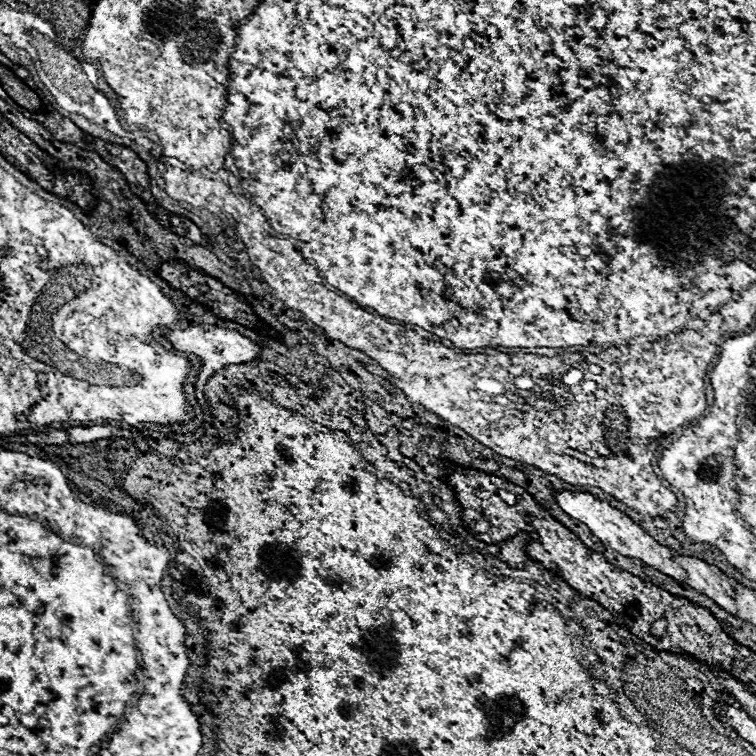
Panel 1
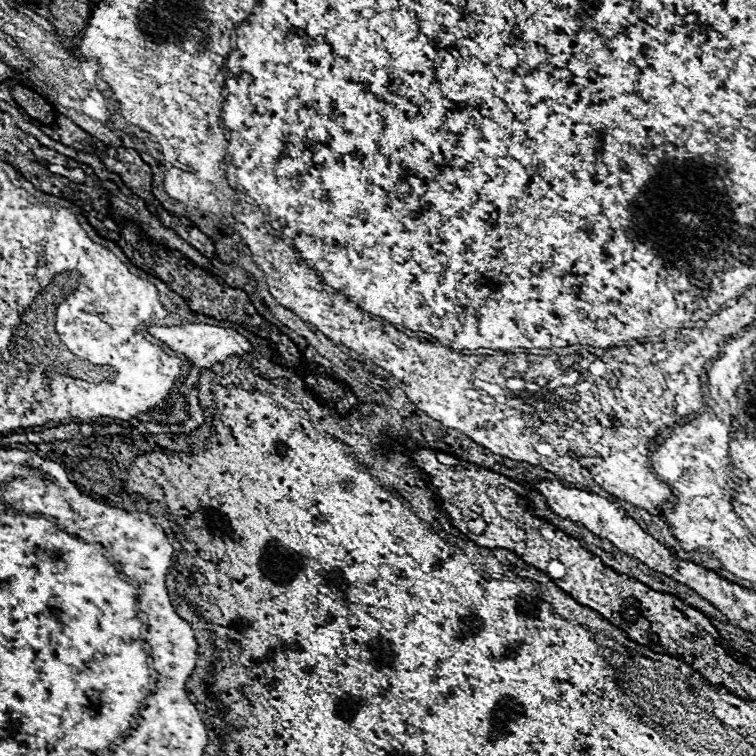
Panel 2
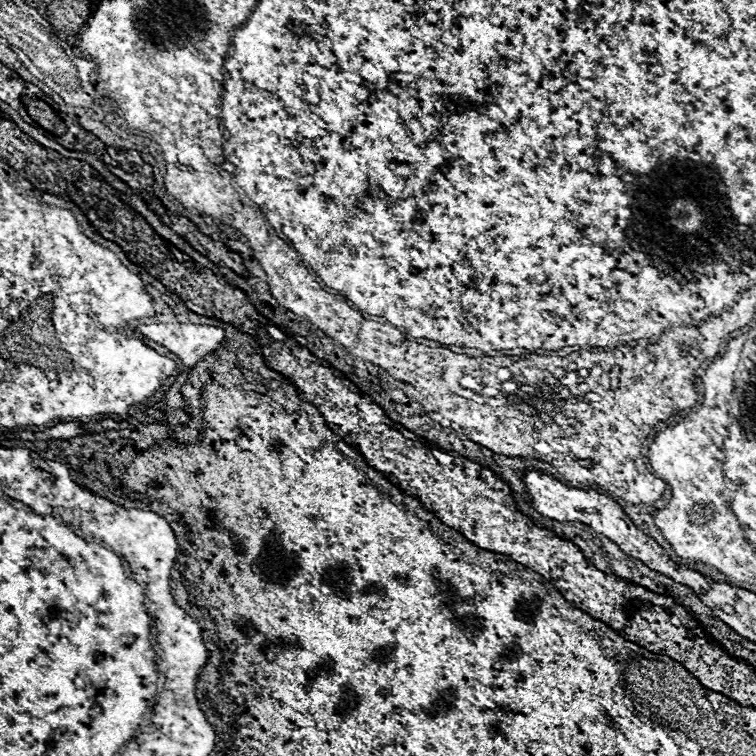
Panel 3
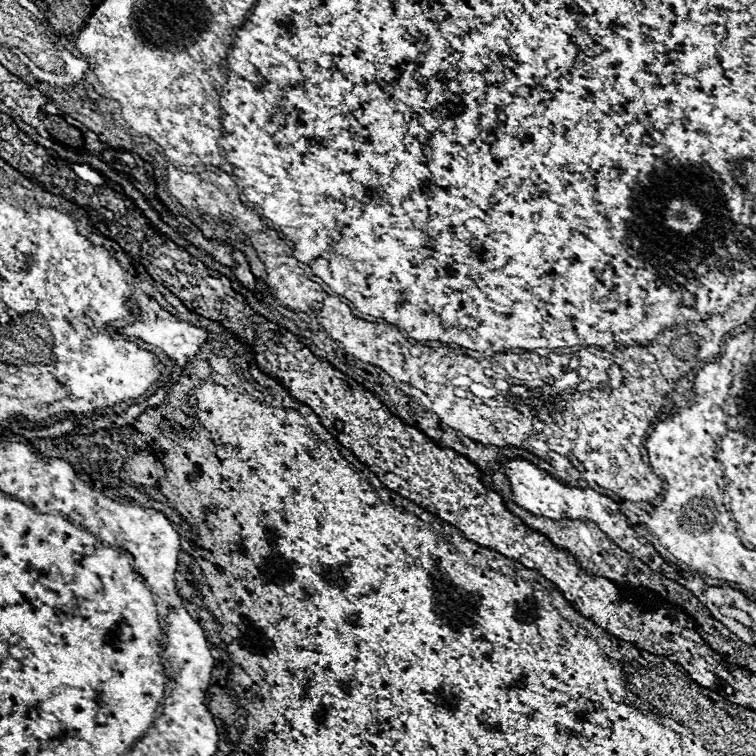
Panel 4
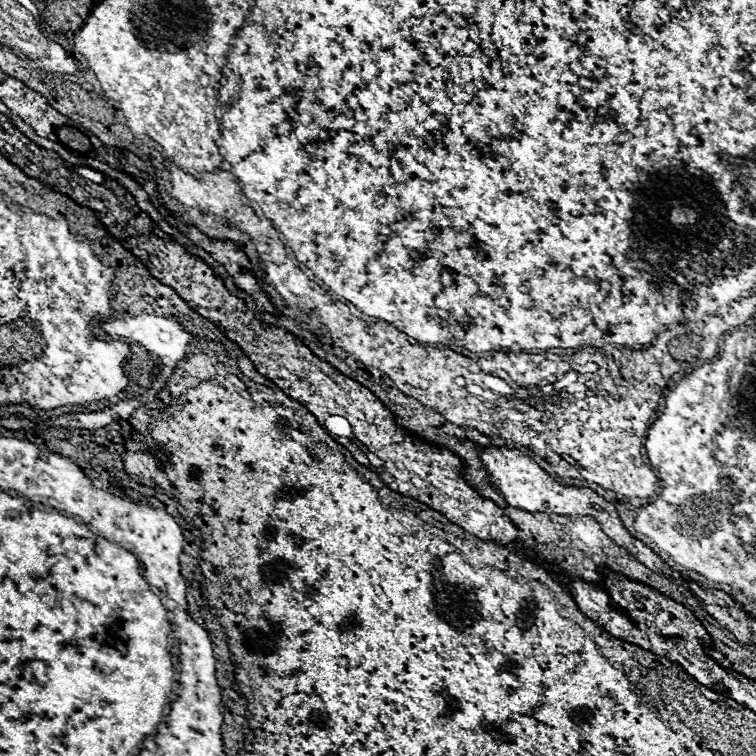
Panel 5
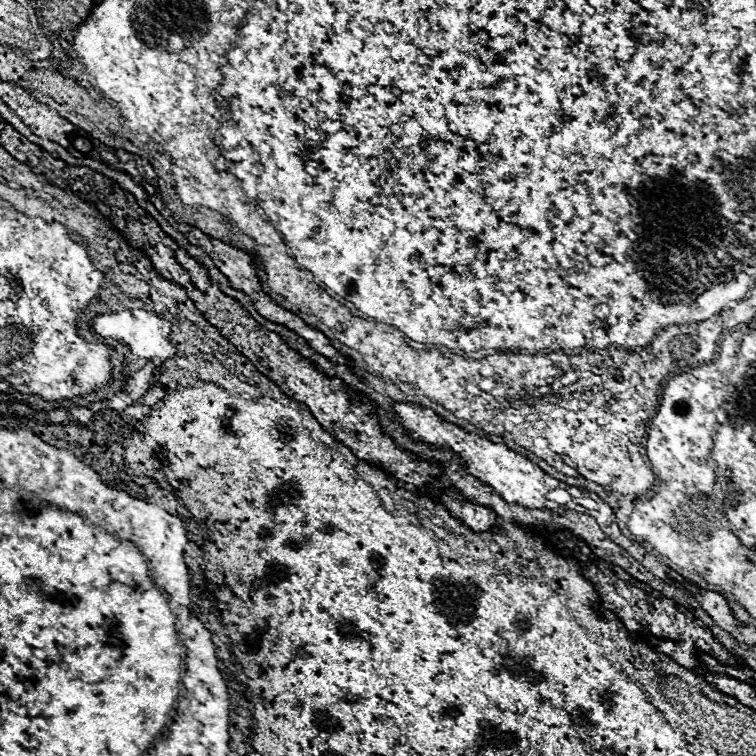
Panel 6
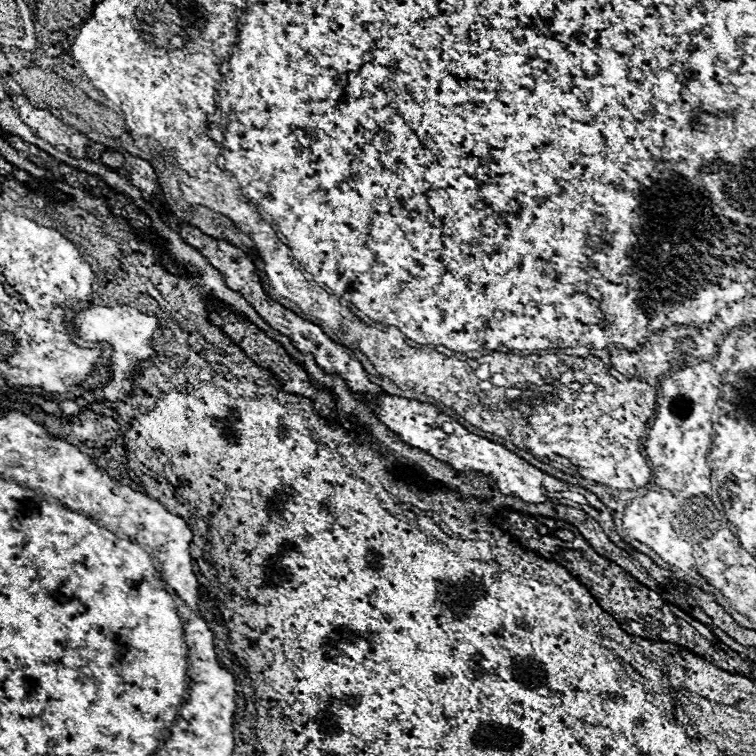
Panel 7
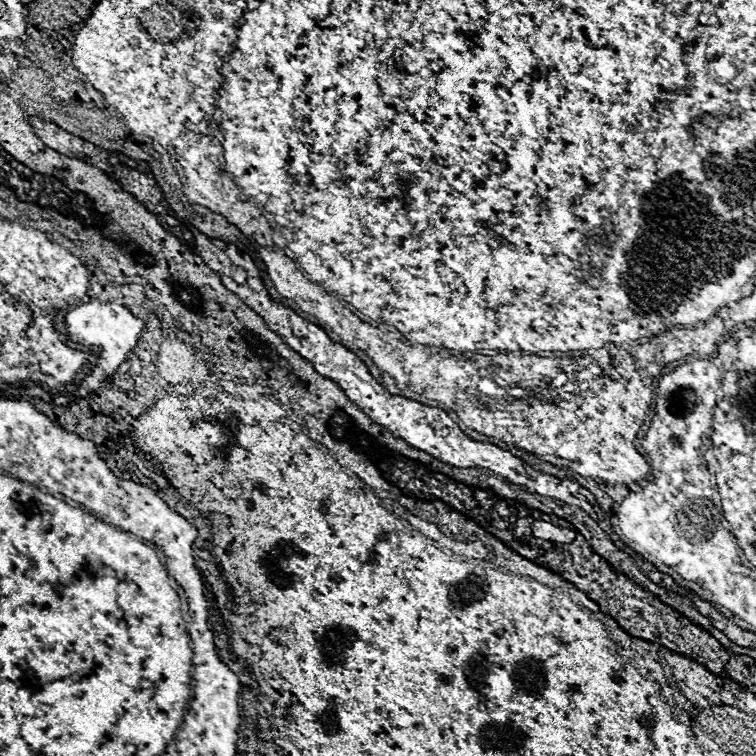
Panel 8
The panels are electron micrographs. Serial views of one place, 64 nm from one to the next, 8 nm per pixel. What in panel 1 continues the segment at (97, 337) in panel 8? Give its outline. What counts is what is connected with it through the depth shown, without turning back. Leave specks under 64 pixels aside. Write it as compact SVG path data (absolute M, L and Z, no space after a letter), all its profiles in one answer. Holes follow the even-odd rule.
M202 324L202 326L190 326L188 330L170 330L166 334L166 338L172 342L172 346L176 350L192 352L198 358L202 358L202 370L200 370L200 380L202 380L200 386L202 388L204 388L204 380L208 382L208 378L214 372L220 372L222 368L232 366L232 364L246 364L246 362L258 358L258 354L260 354L260 346L256 342L252 342L250 338L242 336L236 330L228 330L228 328L220 328L220 326Z

